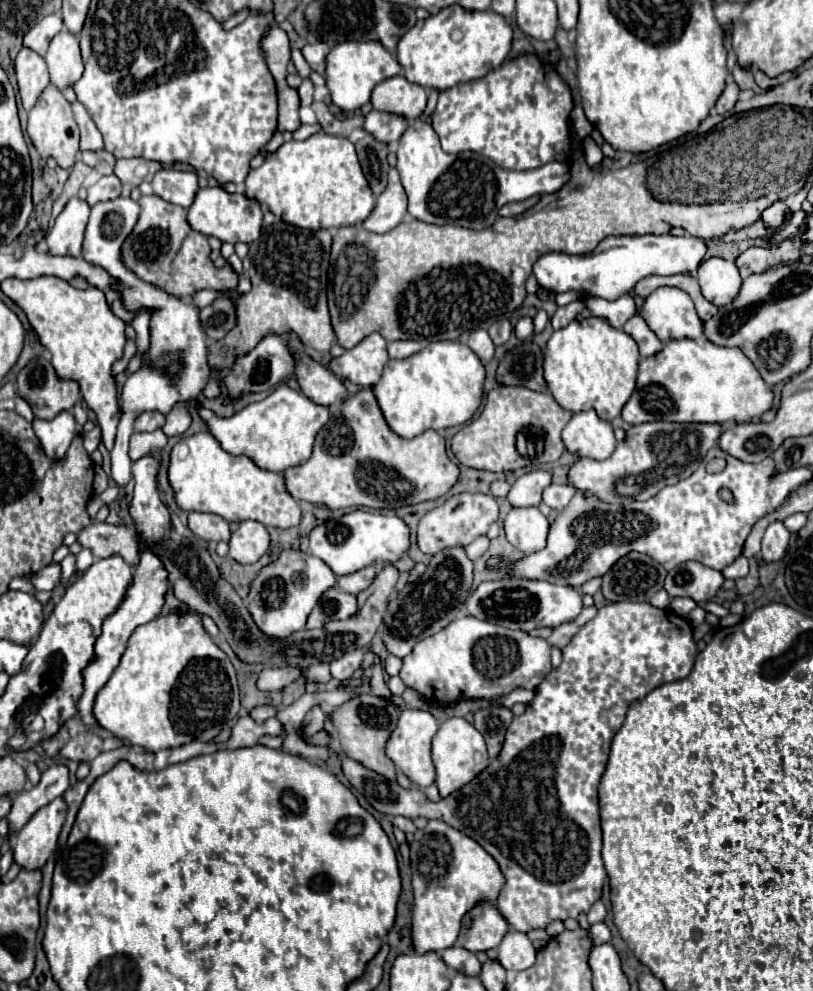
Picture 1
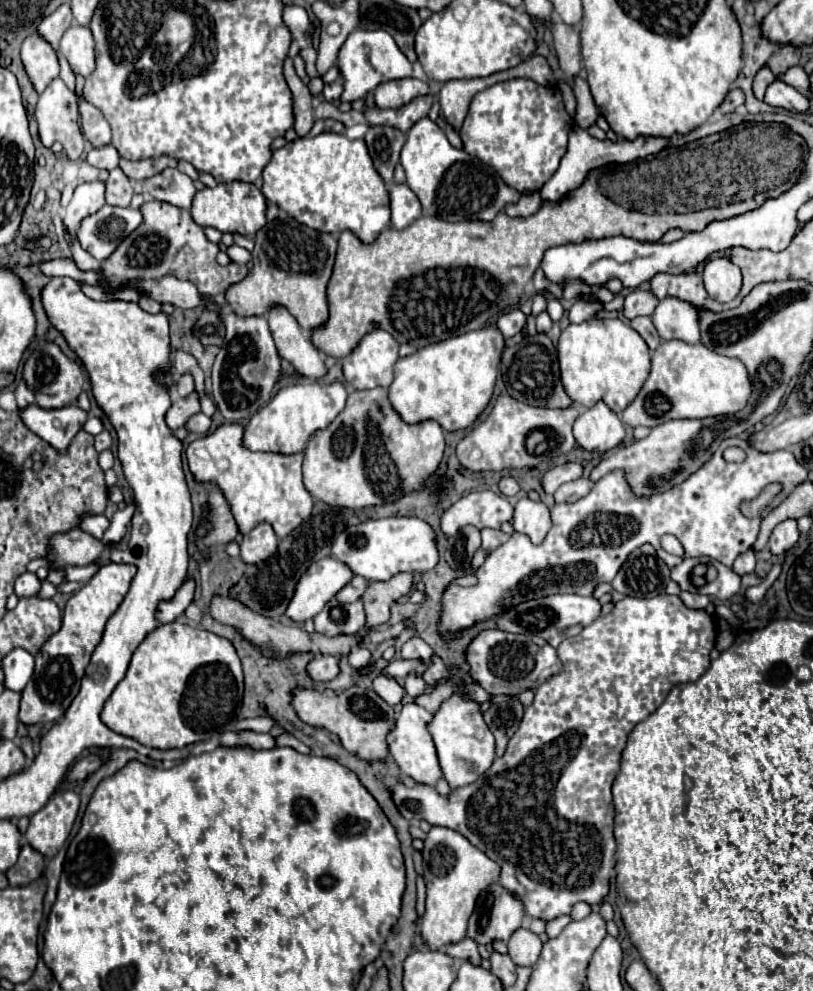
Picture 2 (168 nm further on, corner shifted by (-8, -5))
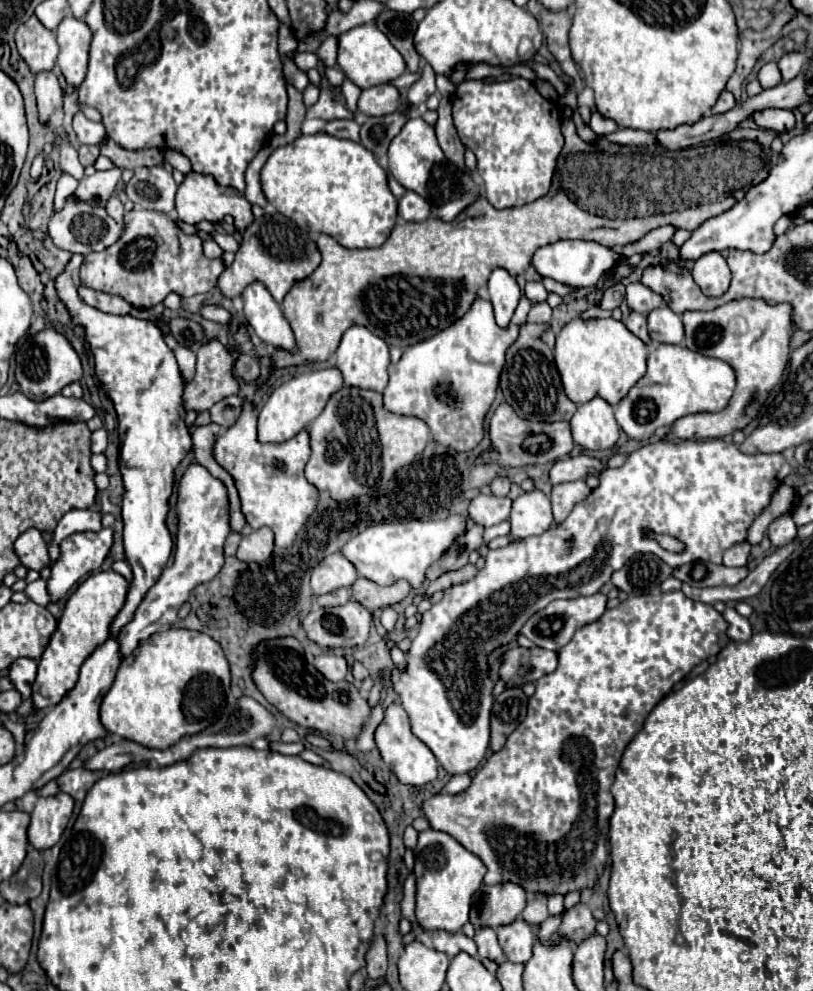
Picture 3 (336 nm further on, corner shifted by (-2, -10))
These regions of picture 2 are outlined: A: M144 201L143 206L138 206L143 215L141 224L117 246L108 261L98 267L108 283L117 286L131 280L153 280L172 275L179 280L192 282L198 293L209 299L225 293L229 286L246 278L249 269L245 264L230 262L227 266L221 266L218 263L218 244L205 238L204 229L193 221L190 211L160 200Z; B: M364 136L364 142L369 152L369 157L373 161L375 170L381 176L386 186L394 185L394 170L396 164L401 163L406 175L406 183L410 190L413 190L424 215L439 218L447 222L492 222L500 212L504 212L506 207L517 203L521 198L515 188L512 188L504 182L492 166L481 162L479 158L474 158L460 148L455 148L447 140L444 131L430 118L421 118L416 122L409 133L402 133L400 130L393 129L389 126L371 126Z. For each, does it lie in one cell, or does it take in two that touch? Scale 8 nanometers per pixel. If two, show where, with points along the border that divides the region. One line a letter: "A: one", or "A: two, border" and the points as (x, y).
A: one
B: two, border (406, 133), (405, 141), (399, 154), (400, 162)

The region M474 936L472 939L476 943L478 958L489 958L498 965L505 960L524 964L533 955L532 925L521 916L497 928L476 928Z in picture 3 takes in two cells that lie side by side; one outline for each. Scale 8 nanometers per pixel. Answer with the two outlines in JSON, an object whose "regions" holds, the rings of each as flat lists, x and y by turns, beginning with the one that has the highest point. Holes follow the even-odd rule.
{"regions":[[[519,916,512,923,495,928,498,942,501,945,506,960,512,963,527,963,533,955,534,933,532,925]],[[480,927,475,929,476,947,478,950,478,958,489,958,491,961,495,961,498,965,501,965,506,960,505,953,499,945,498,935,495,928,492,927]]]}

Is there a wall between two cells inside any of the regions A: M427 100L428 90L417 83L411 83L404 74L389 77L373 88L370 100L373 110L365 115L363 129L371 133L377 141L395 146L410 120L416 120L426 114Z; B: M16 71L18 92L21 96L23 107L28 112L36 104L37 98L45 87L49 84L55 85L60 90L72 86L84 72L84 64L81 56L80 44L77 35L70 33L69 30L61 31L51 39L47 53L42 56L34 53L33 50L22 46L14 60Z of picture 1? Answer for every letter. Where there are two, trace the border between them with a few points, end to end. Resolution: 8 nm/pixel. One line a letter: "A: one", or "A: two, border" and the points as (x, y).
A: two, border (373, 108), (393, 112), (409, 120)
B: two, border (44, 56), (47, 70), (50, 83)

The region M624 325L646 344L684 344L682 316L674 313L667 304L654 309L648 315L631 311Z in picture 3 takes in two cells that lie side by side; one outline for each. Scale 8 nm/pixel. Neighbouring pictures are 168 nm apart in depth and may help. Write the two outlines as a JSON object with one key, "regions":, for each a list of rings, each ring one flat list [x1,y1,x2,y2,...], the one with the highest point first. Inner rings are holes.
{"regions":[[[667,304,648,314,648,332,651,344,684,344,682,316,674,313]],[[631,311,629,318,625,320,624,325,631,333,639,337,641,341,646,344,651,345,649,332,648,332,648,315,643,315,643,313]]]}

